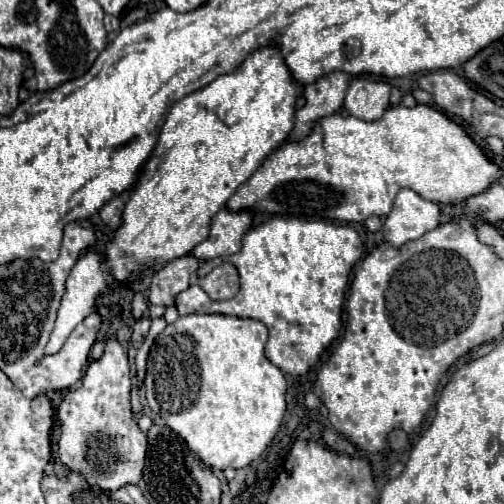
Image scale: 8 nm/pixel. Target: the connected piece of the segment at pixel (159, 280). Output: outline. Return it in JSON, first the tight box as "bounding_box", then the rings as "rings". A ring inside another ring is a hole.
{"bounding_box":[149,255,199,307],"rings":[[[193,255],[179,257],[171,263],[167,263],[161,271],[153,275],[151,289],[149,289],[149,301],[151,305],[161,305],[161,307],[171,307],[175,303],[175,297],[185,291],[191,283],[197,283],[197,269],[199,269],[199,259]]]}

